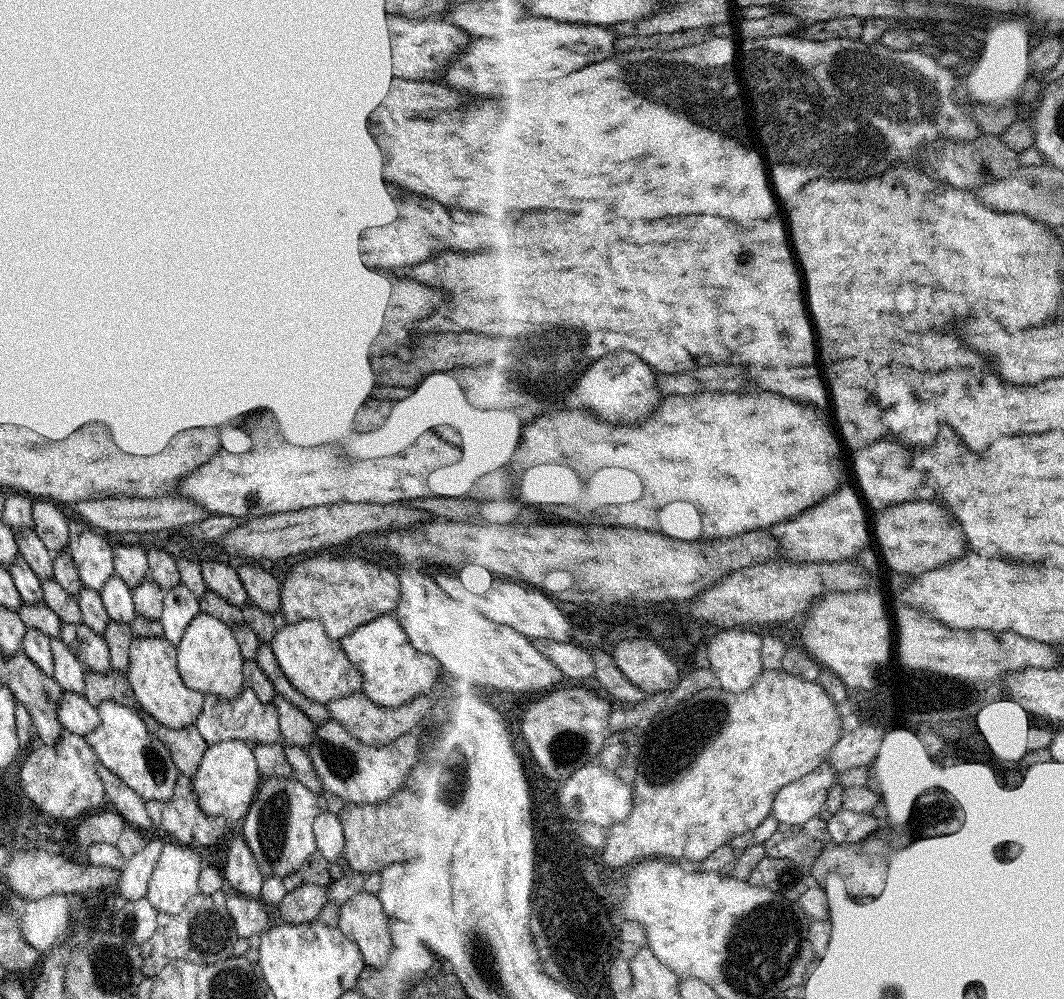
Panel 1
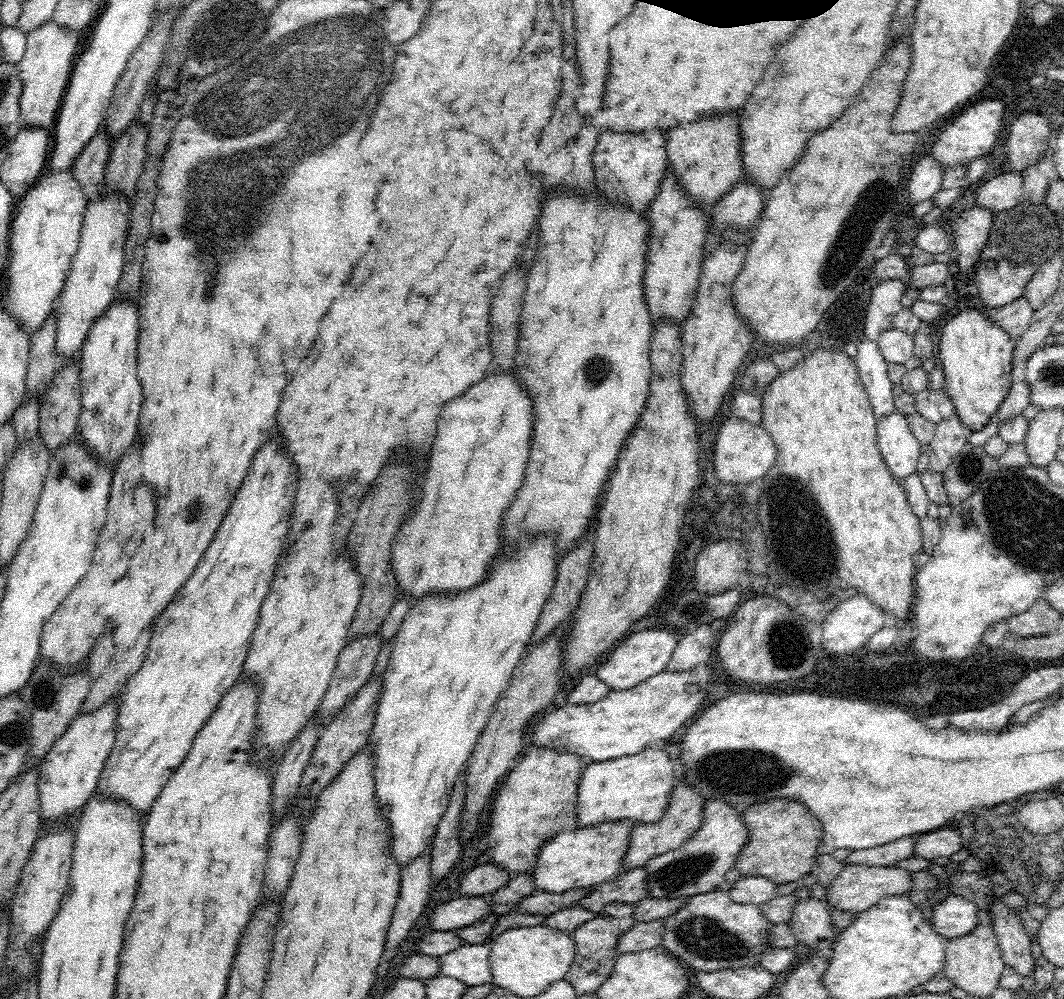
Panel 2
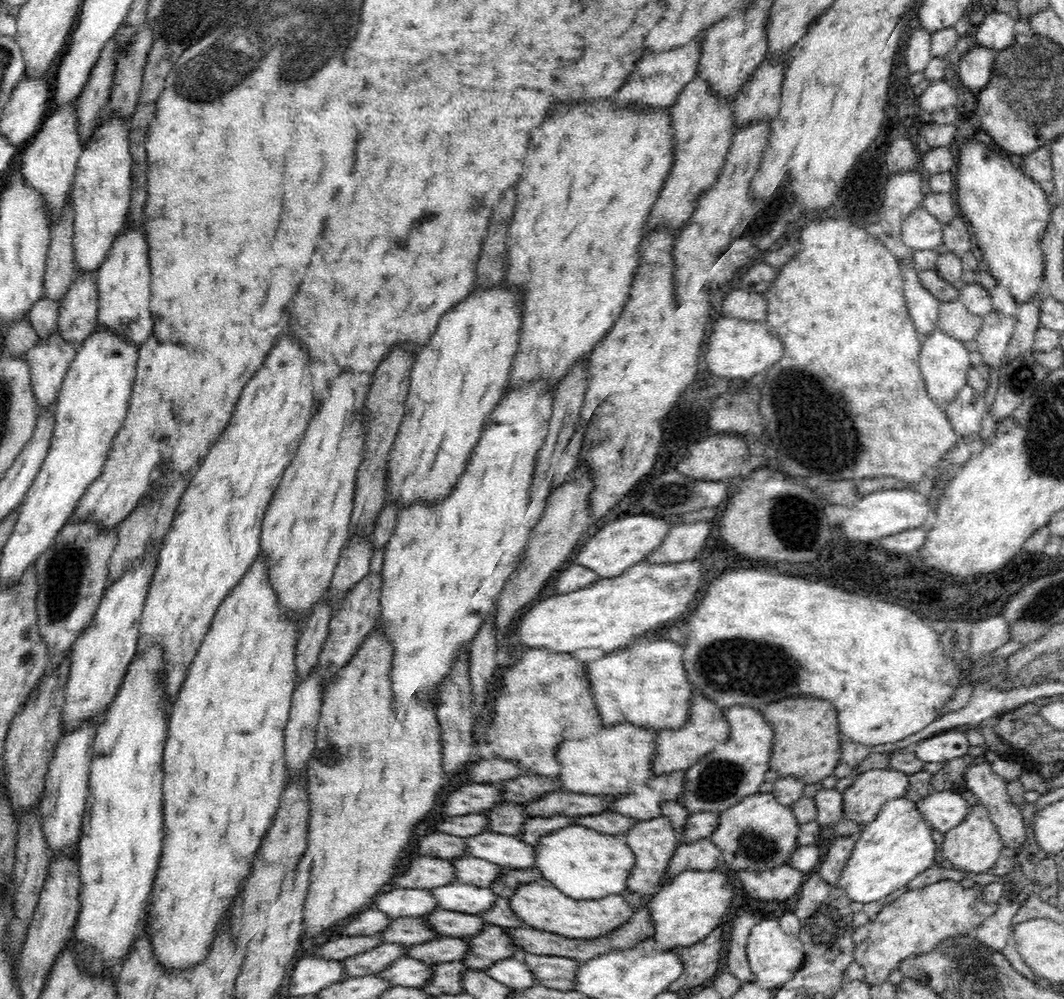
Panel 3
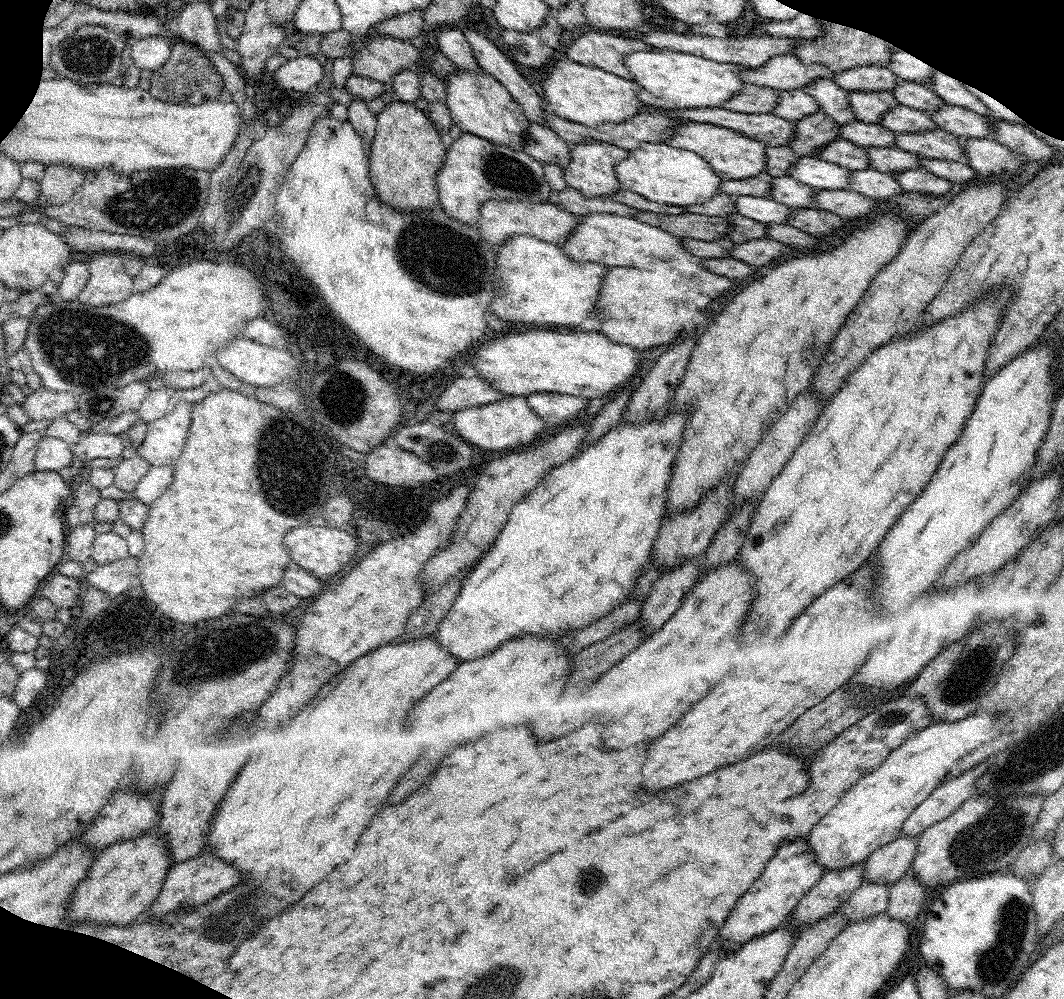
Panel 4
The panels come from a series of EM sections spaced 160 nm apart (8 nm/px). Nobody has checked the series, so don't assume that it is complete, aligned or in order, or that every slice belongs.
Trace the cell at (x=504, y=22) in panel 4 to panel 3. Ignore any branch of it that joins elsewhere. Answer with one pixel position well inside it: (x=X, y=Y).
(x=777, y=959)

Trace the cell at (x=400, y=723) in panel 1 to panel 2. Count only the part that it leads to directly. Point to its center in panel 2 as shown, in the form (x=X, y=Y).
(x=679, y=824)

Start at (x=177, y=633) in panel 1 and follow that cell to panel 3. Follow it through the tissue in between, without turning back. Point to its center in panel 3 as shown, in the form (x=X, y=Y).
(x=501, y=850)

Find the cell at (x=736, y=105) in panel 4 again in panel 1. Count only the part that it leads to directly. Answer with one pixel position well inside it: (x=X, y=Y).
(x=99, y=688)

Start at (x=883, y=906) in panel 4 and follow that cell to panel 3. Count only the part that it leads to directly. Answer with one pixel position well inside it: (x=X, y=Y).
(x=43, y=317)

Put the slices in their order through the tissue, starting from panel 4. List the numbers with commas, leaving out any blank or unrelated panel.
4, 3, 2, 1

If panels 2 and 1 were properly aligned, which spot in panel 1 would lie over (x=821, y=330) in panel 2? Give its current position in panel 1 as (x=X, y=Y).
(x=869, y=686)

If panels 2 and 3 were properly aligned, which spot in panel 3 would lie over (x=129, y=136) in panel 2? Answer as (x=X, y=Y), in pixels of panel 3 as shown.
(x=117, y=115)

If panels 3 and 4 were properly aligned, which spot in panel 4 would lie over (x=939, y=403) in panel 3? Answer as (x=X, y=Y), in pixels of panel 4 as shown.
(x=176, y=424)

